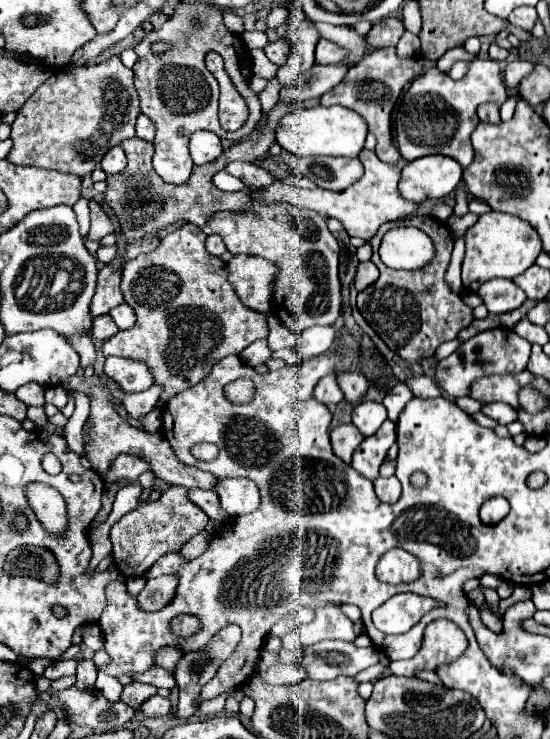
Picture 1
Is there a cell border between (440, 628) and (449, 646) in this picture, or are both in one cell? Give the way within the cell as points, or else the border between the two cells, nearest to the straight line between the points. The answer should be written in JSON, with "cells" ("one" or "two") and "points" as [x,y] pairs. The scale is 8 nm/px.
{"cells":"one","points":[[448,637]]}

